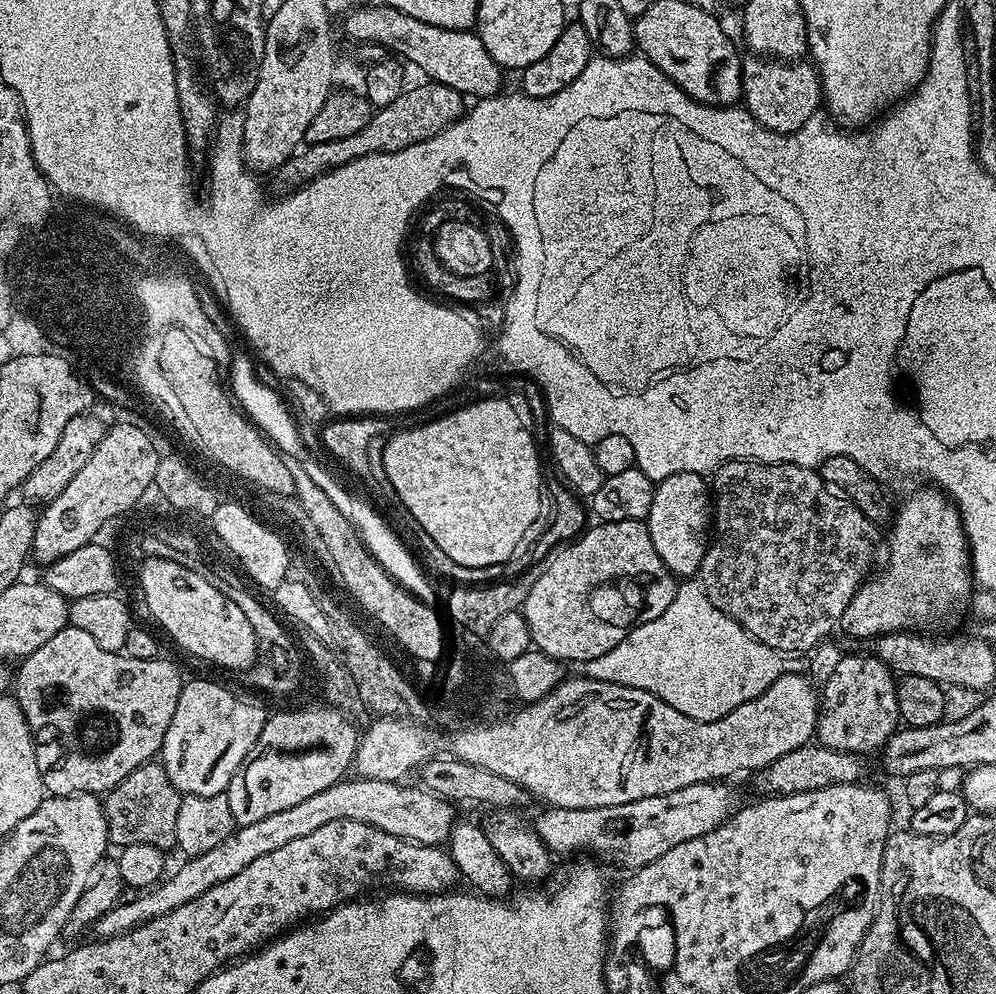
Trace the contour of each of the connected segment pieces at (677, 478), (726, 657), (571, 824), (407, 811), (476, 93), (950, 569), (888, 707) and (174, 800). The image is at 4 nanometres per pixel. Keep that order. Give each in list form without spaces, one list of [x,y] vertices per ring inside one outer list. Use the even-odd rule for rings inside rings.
[[[683,472],[670,474],[670,478],[655,485],[654,502],[650,502],[647,518],[650,542],[658,550],[658,558],[677,578],[695,577],[710,543],[710,521],[714,516],[714,504],[710,499],[710,484],[701,473]]]
[[[680,586],[666,614],[632,629],[602,658],[583,661],[582,672],[591,680],[646,690],[690,718],[710,722],[762,695],[785,671],[780,660],[781,653],[753,640],[741,624],[722,614],[703,588]]]
[[[698,782],[694,786],[682,786],[682,790],[670,790],[670,794],[638,798],[638,802],[626,802],[622,806],[590,810],[548,808],[534,820],[534,827],[540,841],[557,857],[589,848],[594,855],[620,868],[635,870],[662,858],[666,850],[690,842],[690,838],[710,834],[710,830],[729,820],[742,804],[730,785],[728,782]]]
[[[345,778],[334,786],[326,786],[326,790],[298,802],[298,806],[290,806],[278,814],[270,814],[270,818],[262,818],[262,822],[241,824],[235,829],[234,835],[226,838],[226,842],[218,842],[218,846],[206,850],[206,854],[185,859],[183,861],[185,864],[173,876],[171,873],[156,887],[141,891],[133,895],[136,896],[133,900],[125,899],[110,910],[106,910],[106,914],[98,918],[94,929],[95,935],[102,940],[114,938],[162,914],[170,914],[170,910],[186,906],[186,902],[198,898],[198,894],[206,894],[210,886],[218,886],[234,878],[234,874],[246,870],[246,866],[250,866],[250,862],[255,862],[257,858],[262,858],[262,854],[271,854],[281,846],[311,834],[313,830],[318,830],[318,826],[326,826],[326,822],[339,820],[366,822],[370,826],[378,826],[378,830],[386,830],[386,834],[394,834],[403,840],[412,840],[415,844],[443,845],[454,823],[453,805],[423,786],[400,787],[404,786],[394,780]]]
[[[387,2],[372,4],[369,8],[354,8],[343,20],[344,32],[350,39],[360,44],[382,46],[401,61],[421,68],[428,75],[425,77],[429,81],[450,86],[465,98],[494,96],[503,89],[500,87],[504,84],[505,73],[500,64],[490,58],[486,46],[482,46],[482,38],[477,36],[475,31],[463,32],[446,30],[442,26],[430,26],[430,22],[418,22],[418,18],[402,14],[402,10],[394,10]]]
[[[924,486],[917,492],[920,493],[916,500],[906,501],[901,508],[899,505],[887,529],[888,561],[884,572],[894,575],[896,567],[904,560],[900,584],[873,575],[861,584],[854,598],[850,598],[850,606],[846,606],[840,619],[839,631],[857,636],[861,642],[888,632],[936,628],[955,612],[963,608],[965,611],[965,601],[973,595],[972,554],[968,551],[968,535],[964,533],[959,510],[935,486]]]
[[[844,656],[832,668],[832,673],[824,680],[824,692],[819,697],[820,717],[816,720],[816,736],[819,743],[839,752],[857,754],[875,753],[883,749],[884,743],[897,731],[901,723],[898,698],[896,697],[897,677],[881,662],[877,656]]]
[[[149,762],[138,766],[130,777],[130,785],[113,788],[106,796],[108,813],[108,838],[113,845],[145,844],[165,850],[176,848],[174,834],[178,806],[182,793],[170,782],[163,763]]]

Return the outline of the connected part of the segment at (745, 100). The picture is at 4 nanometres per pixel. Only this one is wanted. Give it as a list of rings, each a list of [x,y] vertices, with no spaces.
[[[755,54],[740,65],[742,104],[749,114],[771,132],[796,132],[810,117],[817,115],[822,104],[820,74],[811,62],[774,60]]]

